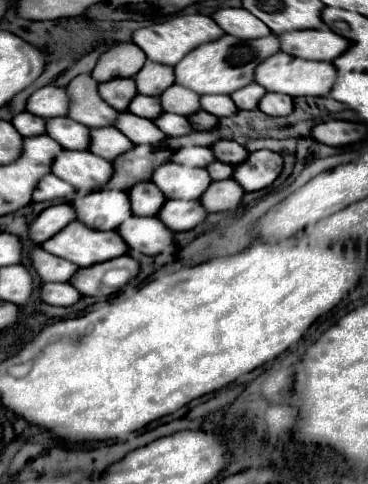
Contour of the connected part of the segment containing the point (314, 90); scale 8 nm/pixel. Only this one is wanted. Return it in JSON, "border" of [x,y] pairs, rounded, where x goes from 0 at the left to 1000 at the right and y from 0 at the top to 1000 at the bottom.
{"border":[[[758,105],[753,114],[720,122],[693,143],[693,167],[736,192],[769,192],[785,200],[883,200],[916,167],[916,143],[905,130],[807,122],[807,118],[791,118],[791,114],[774,114],[769,105]]]}

